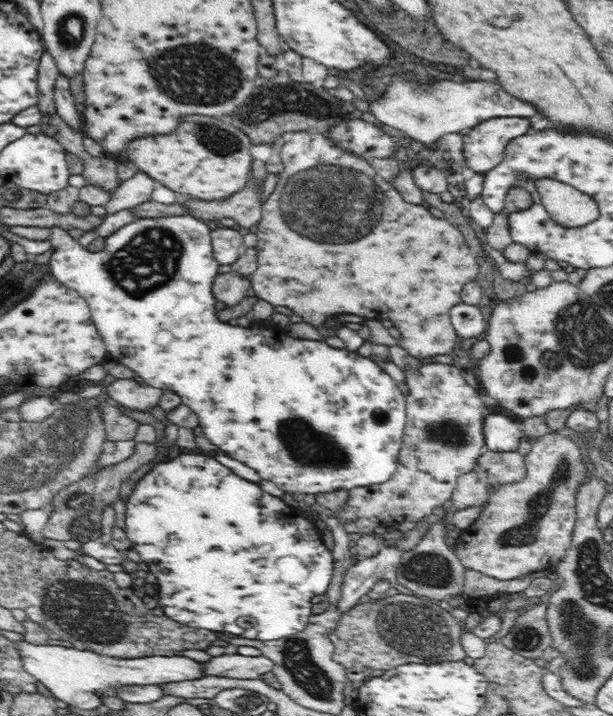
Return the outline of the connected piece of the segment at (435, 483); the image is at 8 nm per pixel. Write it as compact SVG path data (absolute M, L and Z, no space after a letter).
M429 363L419 368L405 367L403 372L408 394L405 396L406 426L397 469L390 480L382 484L361 486L349 491L348 501L344 505L348 520L343 525L347 533L374 533L378 532L378 528L387 532L403 520L418 524L434 508L442 507L442 504L451 500L458 477L474 470L476 460L485 450L484 418L492 414L492 410L480 397L482 390L470 386L462 376L462 370L448 364Z

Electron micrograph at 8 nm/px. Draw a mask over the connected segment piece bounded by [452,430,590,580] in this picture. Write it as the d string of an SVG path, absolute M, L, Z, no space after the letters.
M551 430L544 436L531 440L531 445L530 452L524 458L526 476L520 482L492 488L486 508L480 512L474 524L462 529L452 550L464 568L477 570L498 580L512 580L536 570L554 570L570 548L576 522L575 503L578 490L582 482L590 478L580 457L580 448L574 440Z

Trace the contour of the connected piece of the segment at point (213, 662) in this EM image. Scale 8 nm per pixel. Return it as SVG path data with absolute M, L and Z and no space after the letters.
M224 654L214 656L209 661L204 662L204 676L228 677L242 682L246 679L258 679L260 674L271 670L272 665L264 656Z

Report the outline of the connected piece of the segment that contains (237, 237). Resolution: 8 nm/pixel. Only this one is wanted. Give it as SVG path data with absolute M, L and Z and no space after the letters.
M220 227L211 233L214 259L221 264L232 264L246 253L242 234L233 228Z

